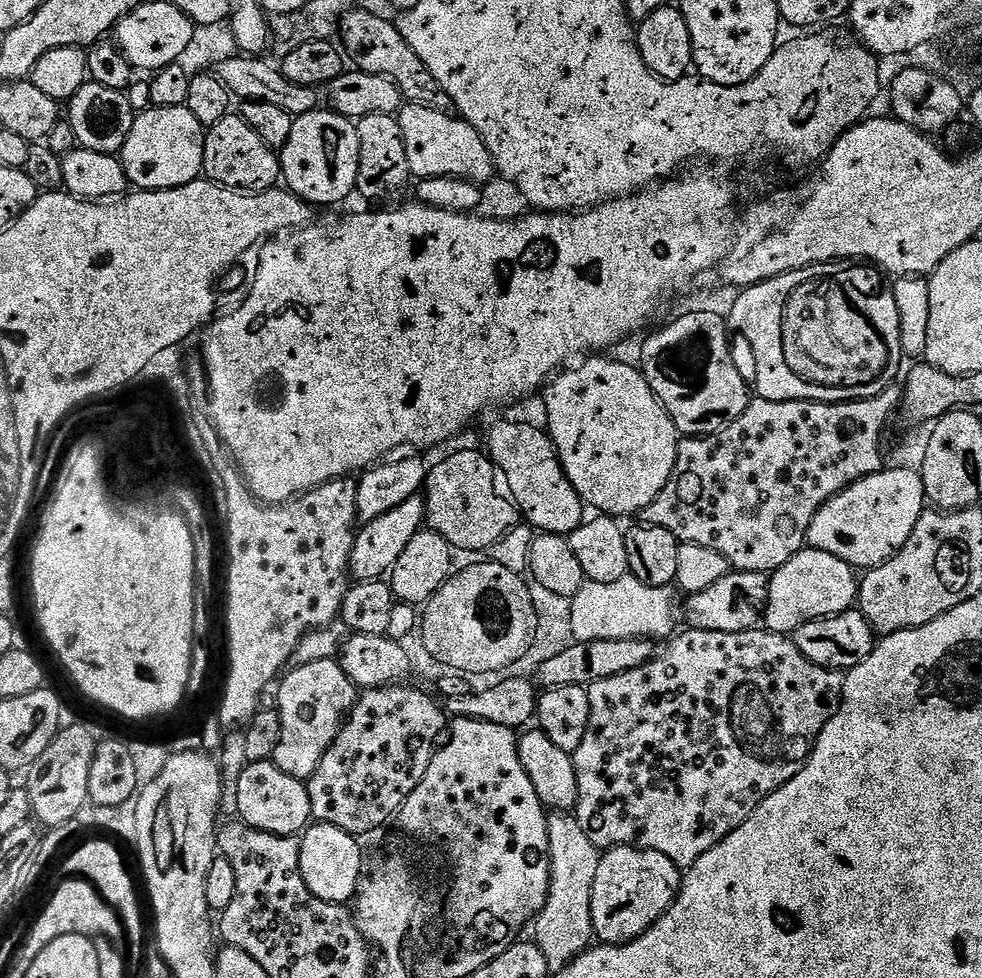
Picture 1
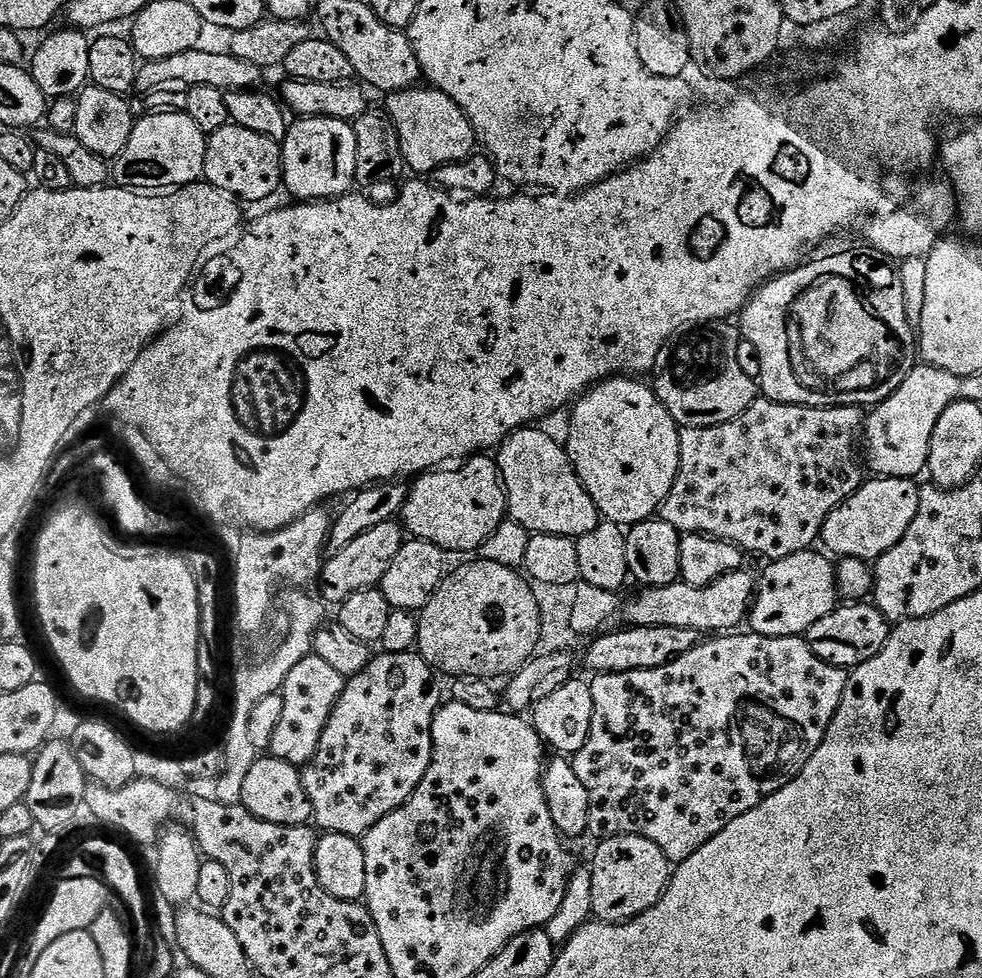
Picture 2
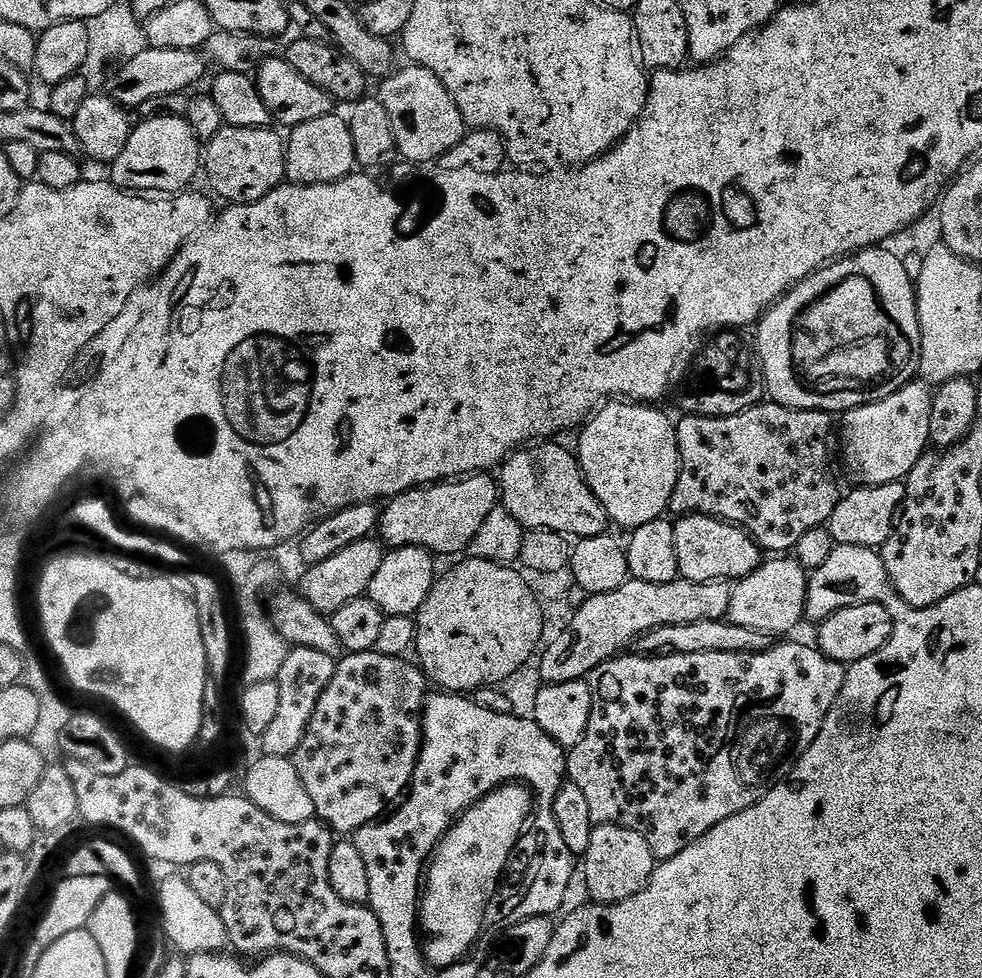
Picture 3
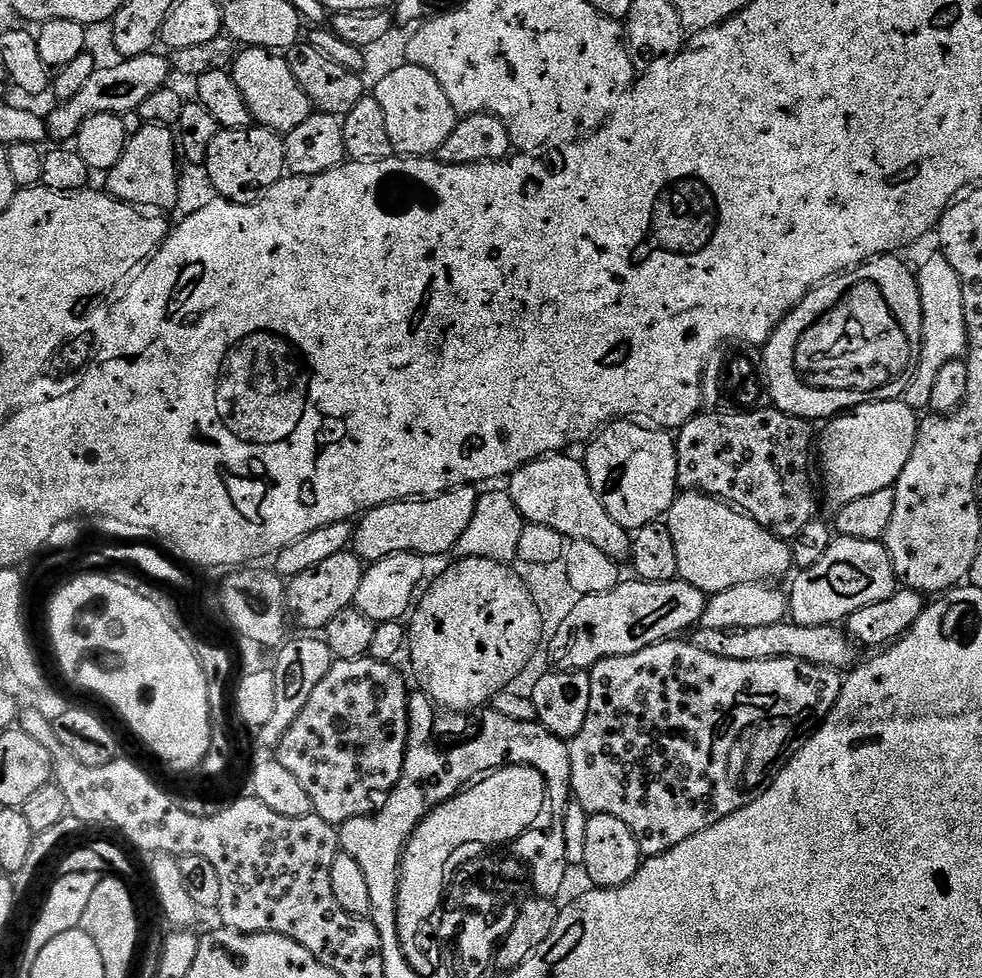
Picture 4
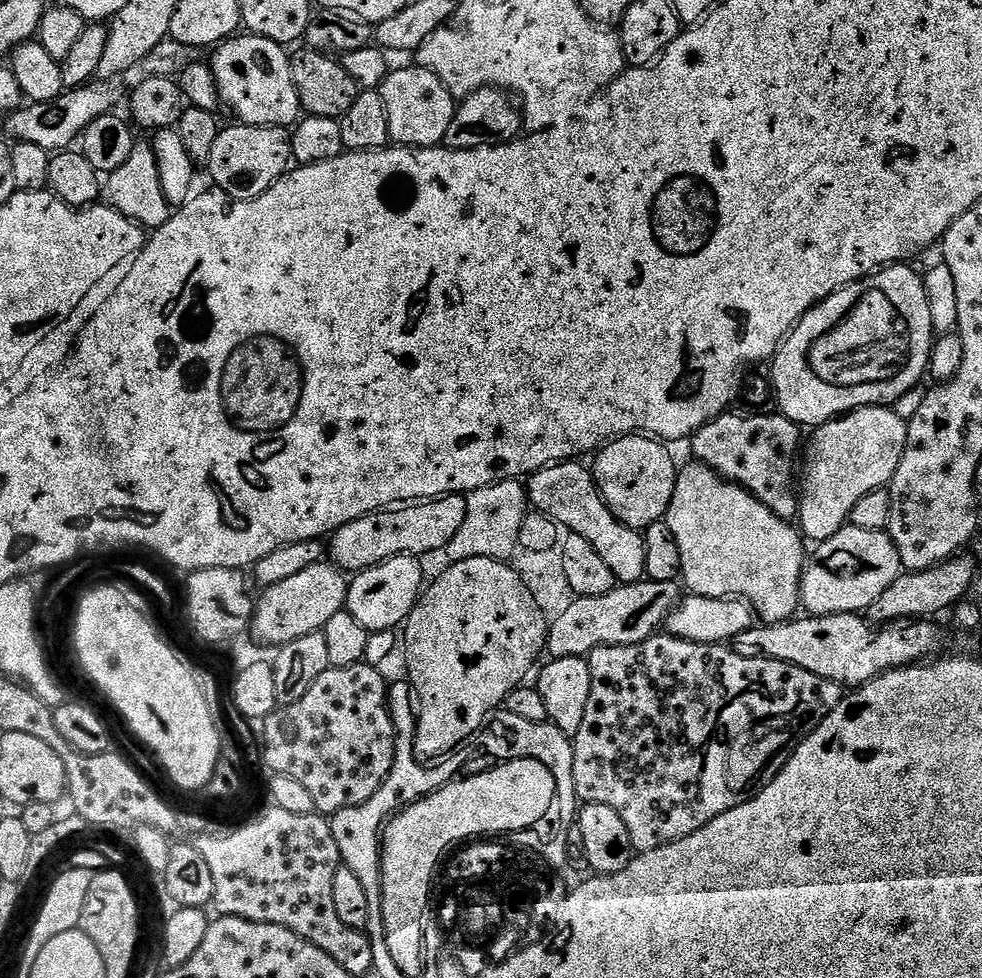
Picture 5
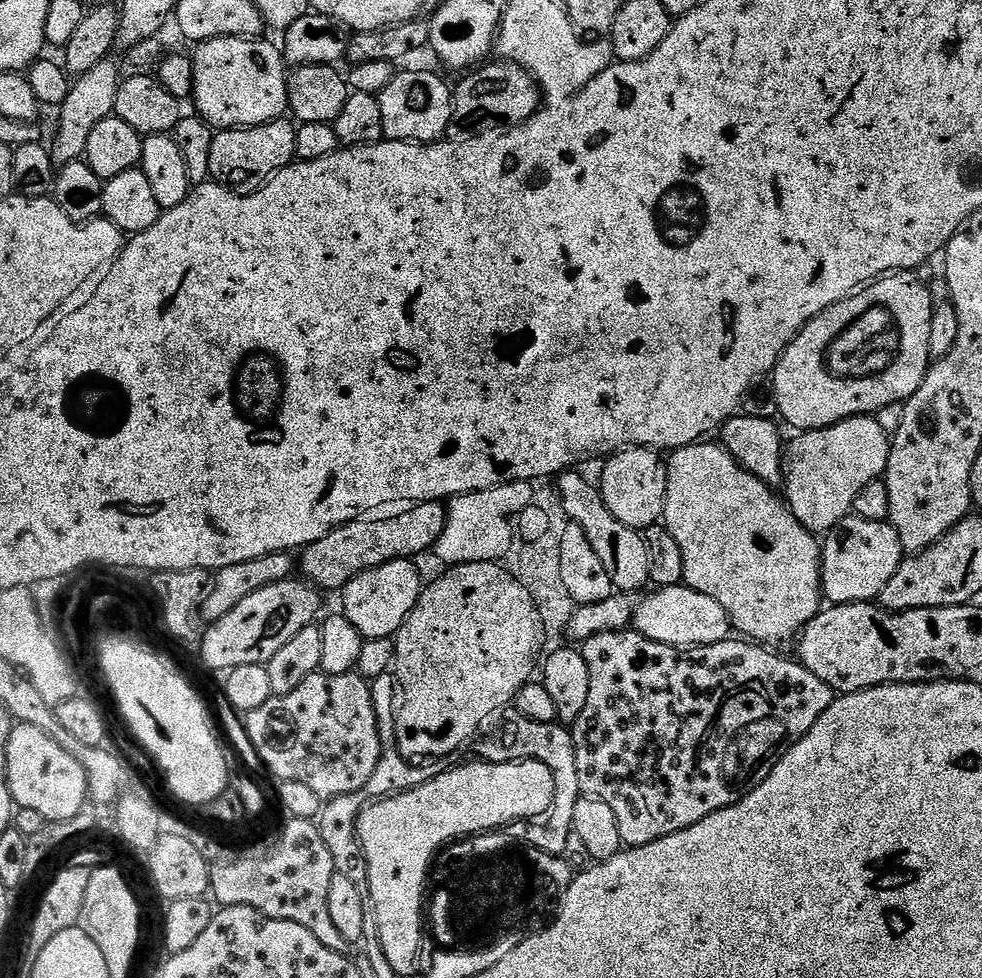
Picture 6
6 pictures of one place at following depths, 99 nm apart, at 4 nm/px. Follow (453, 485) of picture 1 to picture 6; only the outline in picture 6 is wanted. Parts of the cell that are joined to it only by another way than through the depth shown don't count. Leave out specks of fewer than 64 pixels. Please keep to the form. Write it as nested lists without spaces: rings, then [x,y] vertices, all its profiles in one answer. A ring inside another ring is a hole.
[[[425,500],[411,505],[409,512],[388,516],[385,520],[361,518],[334,529],[326,538],[309,544],[298,556],[298,568],[303,579],[321,590],[343,590],[358,574],[382,566],[391,560],[417,558],[424,551],[435,549],[440,535],[448,524],[449,511],[443,503]]]

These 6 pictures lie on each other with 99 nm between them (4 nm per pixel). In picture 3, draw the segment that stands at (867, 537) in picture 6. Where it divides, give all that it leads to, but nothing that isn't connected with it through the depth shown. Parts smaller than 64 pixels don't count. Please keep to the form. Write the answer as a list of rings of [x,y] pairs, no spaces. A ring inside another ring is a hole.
[[[837,545],[827,556],[822,566],[809,575],[807,604],[804,607],[805,617],[814,624],[819,624],[830,614],[846,606],[885,603],[890,614],[893,633],[900,628],[901,622],[906,622],[908,616],[913,616],[917,609],[911,608],[905,600],[897,595],[889,582],[884,560],[875,549]]]

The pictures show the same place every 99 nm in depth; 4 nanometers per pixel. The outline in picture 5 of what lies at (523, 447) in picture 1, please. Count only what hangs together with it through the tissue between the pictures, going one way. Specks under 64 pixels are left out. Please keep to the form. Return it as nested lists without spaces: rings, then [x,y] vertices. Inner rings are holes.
[[[561,462],[551,464],[549,468],[539,468],[537,472],[531,473],[527,477],[526,491],[529,505],[535,511],[548,515],[561,529],[586,538],[586,542],[590,542],[590,546],[594,546],[594,550],[598,550],[602,562],[606,562],[606,566],[610,566],[610,574],[614,574],[614,578],[620,584],[638,584],[645,579],[646,546],[643,535],[637,529],[626,526],[618,518],[614,518],[614,514],[601,498],[600,491],[596,488],[596,481],[593,480],[591,471],[587,467],[583,468],[580,462]]]

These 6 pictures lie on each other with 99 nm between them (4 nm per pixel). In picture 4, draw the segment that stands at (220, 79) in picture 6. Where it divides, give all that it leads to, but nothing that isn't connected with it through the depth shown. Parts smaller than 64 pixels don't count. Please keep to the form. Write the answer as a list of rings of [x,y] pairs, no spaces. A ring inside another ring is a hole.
[[[245,47],[233,60],[230,71],[257,125],[287,134],[302,126],[302,122],[312,116],[314,109],[310,98],[306,90],[298,86],[298,78],[290,74],[290,66],[283,55],[266,48]]]

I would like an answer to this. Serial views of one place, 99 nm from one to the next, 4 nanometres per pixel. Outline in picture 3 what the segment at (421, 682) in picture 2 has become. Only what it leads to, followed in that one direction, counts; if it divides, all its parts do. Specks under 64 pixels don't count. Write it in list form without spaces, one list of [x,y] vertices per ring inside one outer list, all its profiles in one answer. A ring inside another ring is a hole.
[[[375,650],[345,655],[336,665],[330,686],[322,690],[318,706],[314,706],[314,718],[310,718],[298,750],[290,757],[314,802],[315,819],[327,824],[333,833],[354,834],[367,824],[377,823],[389,811],[388,803],[399,801],[412,783],[420,757],[424,701],[430,684],[423,671],[410,661]]]

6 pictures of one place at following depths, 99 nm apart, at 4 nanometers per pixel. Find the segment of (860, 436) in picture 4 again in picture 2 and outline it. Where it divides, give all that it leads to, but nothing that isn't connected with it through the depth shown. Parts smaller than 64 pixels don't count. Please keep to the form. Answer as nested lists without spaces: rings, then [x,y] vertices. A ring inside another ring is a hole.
[[[920,362],[910,370],[910,374],[906,374],[902,386],[898,386],[898,390],[894,390],[894,394],[890,394],[890,398],[875,405],[867,413],[862,429],[862,444],[863,447],[864,444],[868,447],[868,464],[876,471],[873,473],[877,477],[893,476],[910,480],[919,477],[919,472],[923,473],[927,469],[930,438],[934,434],[934,426],[938,426],[938,418],[942,418],[946,406],[965,399],[964,384],[966,384],[965,377],[950,374],[950,370],[942,370]]]

